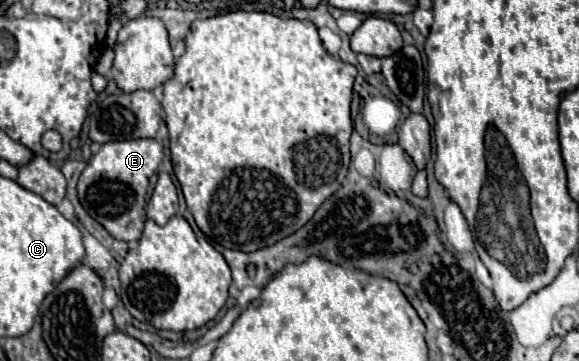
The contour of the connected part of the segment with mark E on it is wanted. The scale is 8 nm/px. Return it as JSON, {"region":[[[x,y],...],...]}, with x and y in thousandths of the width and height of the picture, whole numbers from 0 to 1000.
{"region":[[[269,385],[190,391],[173,407],[152,446],[135,496],[135,551],[142,573],[197,657],[211,668],[238,668],[252,612],[252,557],[263,524],[263,490],[273,479],[283,418]]]}

